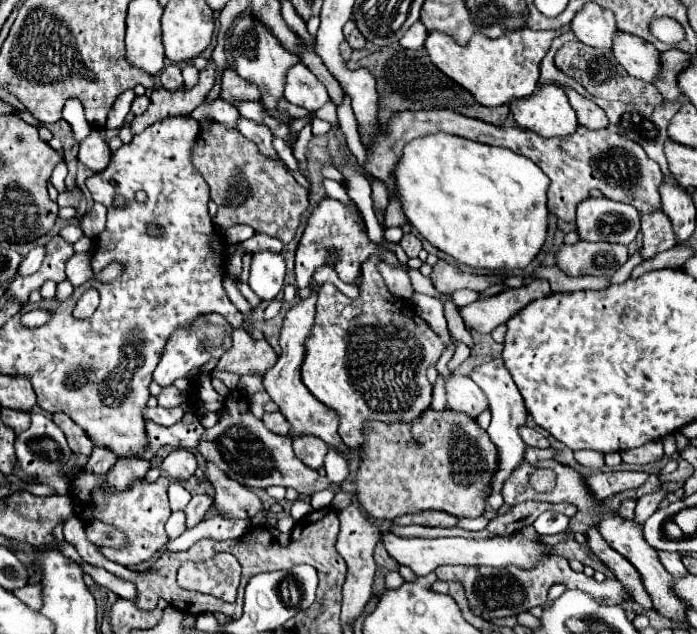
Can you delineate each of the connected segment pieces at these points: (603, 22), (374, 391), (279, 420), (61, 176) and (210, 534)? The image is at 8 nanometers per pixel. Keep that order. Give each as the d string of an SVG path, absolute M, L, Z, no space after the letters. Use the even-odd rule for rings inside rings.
M596 3L584 5L572 19L570 27L576 39L580 39L590 47L604 47L604 49L612 47L612 37L616 31L614 13L602 9Z
M376 255L366 261L364 281L360 285L358 299L342 295L332 283L324 283L318 287L316 321L304 345L306 355L302 363L302 383L320 403L334 409L340 415L338 435L348 447L362 445L364 441L362 423L368 419L394 423L394 421L412 421L416 415L420 415L430 405L432 399L432 385L426 379L426 367L436 363L444 351L444 343L428 327L428 323L416 315L414 307L408 305L408 311L404 311L406 303L388 293L384 279L376 271L378 261L380 257ZM358 327L396 327L396 329L358 329Z
M280 411L278 413L264 413L262 421L272 433L278 433L278 435L288 435L290 433L290 425Z
M62 161L62 163L54 169L54 173L52 173L52 177L50 177L50 181L52 181L52 185L56 187L58 193L64 193L64 191L66 191L64 179L66 179L66 163Z
M212 517L212 519L204 519L200 521L196 527L186 529L178 539L168 541L166 543L166 551L186 551L188 545L200 541L200 539L216 539L216 541L224 541L224 539L238 539L246 533L250 521L246 519L224 519L224 517Z

